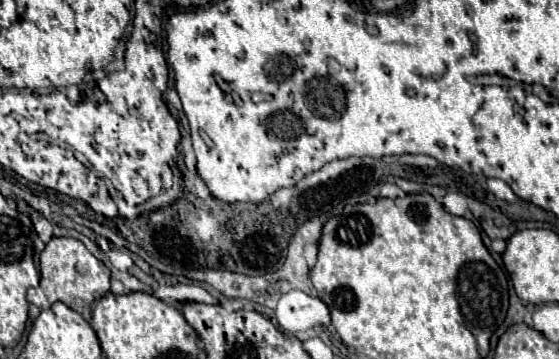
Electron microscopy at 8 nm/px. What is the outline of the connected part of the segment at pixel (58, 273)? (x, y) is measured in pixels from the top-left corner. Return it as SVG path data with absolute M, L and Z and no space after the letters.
M53 237L40 254L39 269L39 287L27 290L27 300L41 309L48 309L53 303L61 301L81 313L85 307L91 307L99 297L109 293L109 269L97 261L81 241L73 237Z

